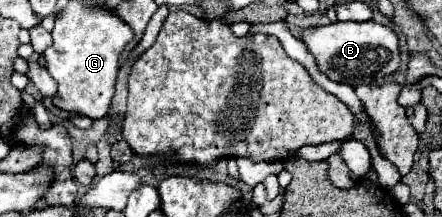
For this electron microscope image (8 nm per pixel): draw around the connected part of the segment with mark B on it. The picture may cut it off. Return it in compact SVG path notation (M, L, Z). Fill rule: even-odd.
M376 21L366 23L332 23L324 27L304 29L302 35L308 51L316 57L316 63L324 75L338 83L352 83L352 87L364 83L378 83L398 71L400 45L394 29Z

